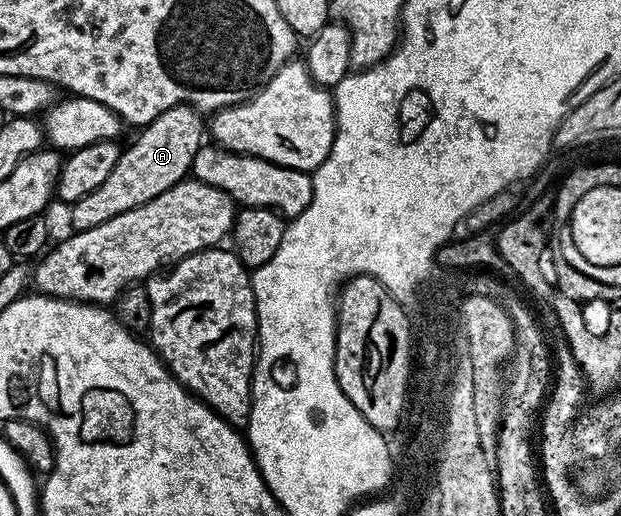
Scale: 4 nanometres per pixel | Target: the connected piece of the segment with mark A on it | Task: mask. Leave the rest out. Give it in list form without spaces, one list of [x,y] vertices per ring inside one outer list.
[[[189,104],[172,106],[172,110],[164,110],[153,122],[145,125],[134,141],[123,147],[120,162],[112,169],[112,174],[92,190],[92,194],[84,194],[75,204],[69,205],[70,228],[75,232],[92,230],[92,226],[100,226],[100,222],[108,222],[108,218],[116,218],[116,214],[124,214],[128,210],[136,210],[136,206],[144,206],[144,202],[152,202],[164,190],[176,186],[191,175],[193,159],[196,152],[204,145],[204,116],[197,108]]]

